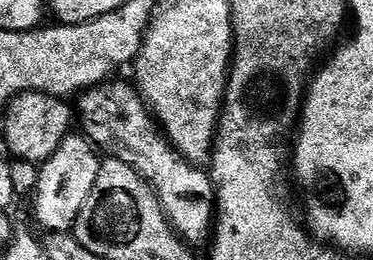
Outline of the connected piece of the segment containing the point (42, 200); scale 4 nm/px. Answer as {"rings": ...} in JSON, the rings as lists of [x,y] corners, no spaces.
{"rings":[[[68,134],[50,159],[41,164],[38,172],[38,186],[32,195],[32,201],[34,211],[38,214],[37,226],[42,226],[46,231],[69,232],[78,220],[84,201],[88,201],[88,193],[92,193],[92,185],[96,185],[100,166],[99,152],[89,139],[78,135]]]}

